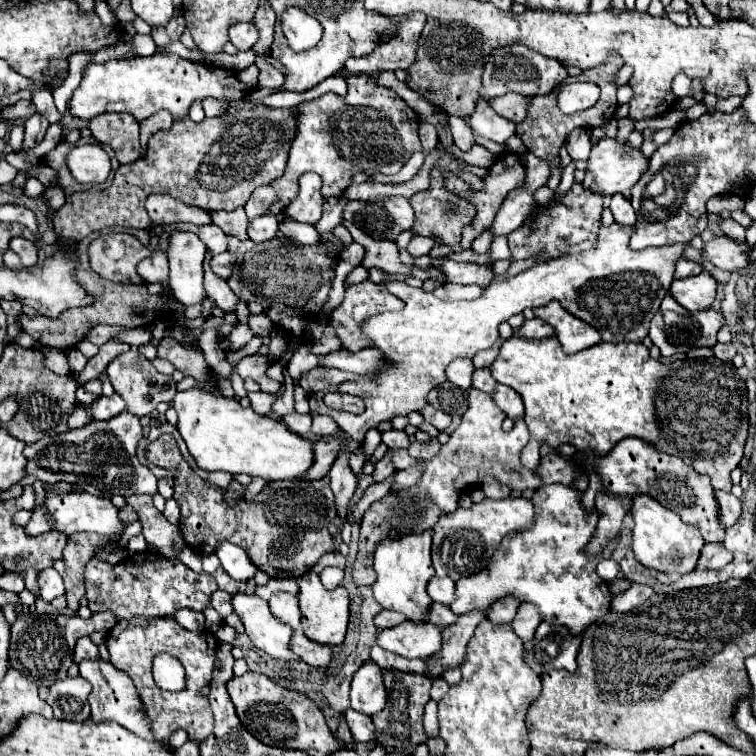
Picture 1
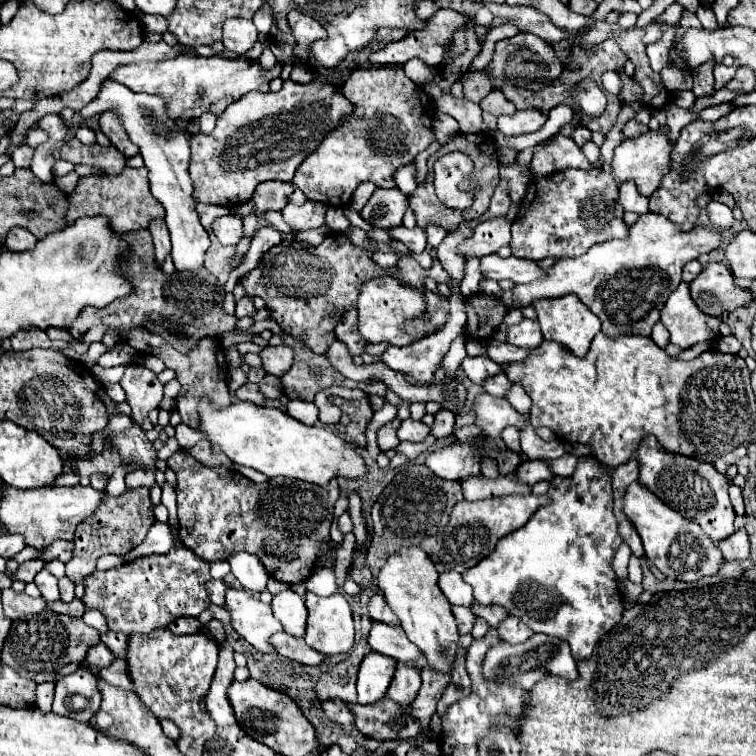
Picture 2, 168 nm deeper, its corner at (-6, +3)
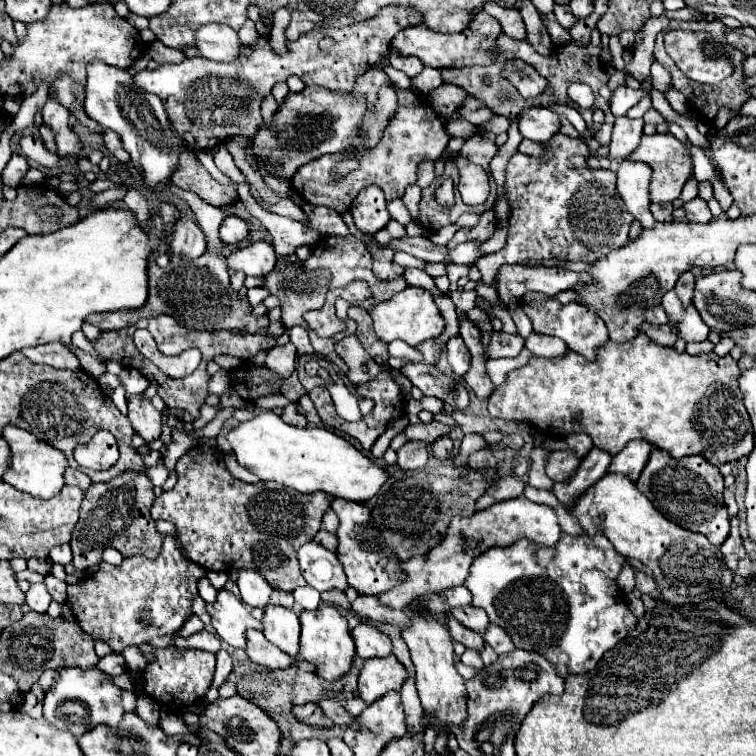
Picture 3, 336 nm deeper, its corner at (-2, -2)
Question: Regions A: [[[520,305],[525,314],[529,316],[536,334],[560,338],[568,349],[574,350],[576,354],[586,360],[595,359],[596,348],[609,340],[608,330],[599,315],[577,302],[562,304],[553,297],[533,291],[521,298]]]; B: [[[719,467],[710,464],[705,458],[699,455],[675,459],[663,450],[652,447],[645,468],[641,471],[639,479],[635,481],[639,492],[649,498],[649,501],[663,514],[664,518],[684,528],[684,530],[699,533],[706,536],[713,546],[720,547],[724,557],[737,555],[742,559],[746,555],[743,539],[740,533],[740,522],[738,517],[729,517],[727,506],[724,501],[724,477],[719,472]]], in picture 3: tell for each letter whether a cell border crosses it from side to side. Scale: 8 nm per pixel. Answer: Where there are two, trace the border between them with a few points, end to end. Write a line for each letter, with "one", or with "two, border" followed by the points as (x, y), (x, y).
A: one
B: two, border (730, 517), (728, 534), (720, 546)

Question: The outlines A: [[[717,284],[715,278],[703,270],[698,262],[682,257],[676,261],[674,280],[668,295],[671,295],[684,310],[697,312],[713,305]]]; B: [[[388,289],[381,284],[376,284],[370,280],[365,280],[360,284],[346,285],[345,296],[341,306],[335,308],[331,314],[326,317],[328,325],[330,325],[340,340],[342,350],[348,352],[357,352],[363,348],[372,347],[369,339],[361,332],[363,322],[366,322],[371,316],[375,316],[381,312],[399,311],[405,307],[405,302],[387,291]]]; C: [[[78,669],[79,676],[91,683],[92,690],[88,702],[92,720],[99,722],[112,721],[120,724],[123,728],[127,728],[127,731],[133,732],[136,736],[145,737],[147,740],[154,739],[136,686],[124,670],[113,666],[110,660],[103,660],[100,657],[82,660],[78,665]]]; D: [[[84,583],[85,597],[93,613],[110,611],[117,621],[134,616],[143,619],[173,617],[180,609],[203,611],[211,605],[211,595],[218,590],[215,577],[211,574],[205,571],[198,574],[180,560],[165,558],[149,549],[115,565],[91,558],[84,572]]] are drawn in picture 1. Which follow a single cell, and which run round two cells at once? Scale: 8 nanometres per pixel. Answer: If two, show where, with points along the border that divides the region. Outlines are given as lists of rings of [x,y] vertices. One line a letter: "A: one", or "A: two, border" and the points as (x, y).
A: two, border (703, 270), (694, 276), (674, 279)
B: one
C: one
D: one

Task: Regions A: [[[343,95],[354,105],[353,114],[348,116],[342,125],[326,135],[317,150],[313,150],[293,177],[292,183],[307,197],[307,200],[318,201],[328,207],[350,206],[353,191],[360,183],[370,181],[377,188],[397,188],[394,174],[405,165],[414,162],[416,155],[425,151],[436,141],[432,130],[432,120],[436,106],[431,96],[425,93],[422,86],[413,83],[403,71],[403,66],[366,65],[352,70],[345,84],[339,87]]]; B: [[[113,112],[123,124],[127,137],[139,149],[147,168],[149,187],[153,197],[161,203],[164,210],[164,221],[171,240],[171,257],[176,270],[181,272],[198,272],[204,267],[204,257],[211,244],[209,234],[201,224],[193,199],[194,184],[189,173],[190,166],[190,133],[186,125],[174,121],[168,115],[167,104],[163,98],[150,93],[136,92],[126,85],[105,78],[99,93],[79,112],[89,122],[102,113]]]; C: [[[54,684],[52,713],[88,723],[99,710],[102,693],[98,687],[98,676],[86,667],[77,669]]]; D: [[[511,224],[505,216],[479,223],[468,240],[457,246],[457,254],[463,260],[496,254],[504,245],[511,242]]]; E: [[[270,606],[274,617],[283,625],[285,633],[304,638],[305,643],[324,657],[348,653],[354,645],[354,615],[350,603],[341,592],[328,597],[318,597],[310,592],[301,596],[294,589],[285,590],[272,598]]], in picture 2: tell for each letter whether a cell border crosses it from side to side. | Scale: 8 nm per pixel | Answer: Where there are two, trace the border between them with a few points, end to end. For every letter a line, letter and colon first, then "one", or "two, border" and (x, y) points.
A: one
B: one
C: one
D: one
E: two, border (304, 596), (307, 614), (304, 637)

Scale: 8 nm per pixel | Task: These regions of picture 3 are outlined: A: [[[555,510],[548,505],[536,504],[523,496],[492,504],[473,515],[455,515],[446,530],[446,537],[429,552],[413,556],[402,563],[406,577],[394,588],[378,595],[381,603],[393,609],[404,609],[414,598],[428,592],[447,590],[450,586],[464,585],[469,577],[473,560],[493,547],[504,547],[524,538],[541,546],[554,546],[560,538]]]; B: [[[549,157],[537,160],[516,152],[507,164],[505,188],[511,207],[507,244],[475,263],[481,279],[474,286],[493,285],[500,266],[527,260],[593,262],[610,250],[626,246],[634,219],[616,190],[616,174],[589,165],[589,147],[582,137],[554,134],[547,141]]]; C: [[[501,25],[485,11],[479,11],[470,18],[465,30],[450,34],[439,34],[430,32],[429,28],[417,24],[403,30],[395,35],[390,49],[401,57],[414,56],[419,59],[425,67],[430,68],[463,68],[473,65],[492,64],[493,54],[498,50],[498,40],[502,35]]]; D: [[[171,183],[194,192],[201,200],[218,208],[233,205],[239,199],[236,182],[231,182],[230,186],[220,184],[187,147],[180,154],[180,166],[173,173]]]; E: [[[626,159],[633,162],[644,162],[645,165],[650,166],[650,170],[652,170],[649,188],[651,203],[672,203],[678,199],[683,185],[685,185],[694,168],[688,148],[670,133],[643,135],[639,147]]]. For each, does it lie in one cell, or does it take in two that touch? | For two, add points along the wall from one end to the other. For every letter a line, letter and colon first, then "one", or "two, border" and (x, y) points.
A: one
B: one
C: one
D: one
E: one

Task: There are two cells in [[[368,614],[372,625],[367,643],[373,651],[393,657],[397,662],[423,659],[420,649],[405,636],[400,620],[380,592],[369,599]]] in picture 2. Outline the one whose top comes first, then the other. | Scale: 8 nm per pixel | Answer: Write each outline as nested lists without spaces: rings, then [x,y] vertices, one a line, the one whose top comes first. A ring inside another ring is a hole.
[[[380,592],[373,595],[368,601],[368,614],[372,620],[392,625],[392,627],[401,626],[397,615],[393,613],[392,609],[387,604],[384,595]]]
[[[372,620],[367,643],[373,651],[393,657],[397,662],[423,659],[420,649],[409,641],[400,626],[392,627]]]

